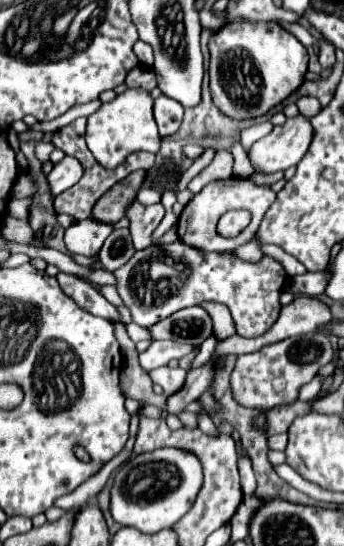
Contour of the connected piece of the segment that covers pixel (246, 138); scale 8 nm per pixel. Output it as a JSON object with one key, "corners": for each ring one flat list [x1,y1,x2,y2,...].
{"corners":[[269,120,259,122,259,124,251,126,251,128,247,128,247,130,241,134,241,144,243,144,243,148,249,150,249,146,251,146,255,140,263,138,267,132,269,132]]}

